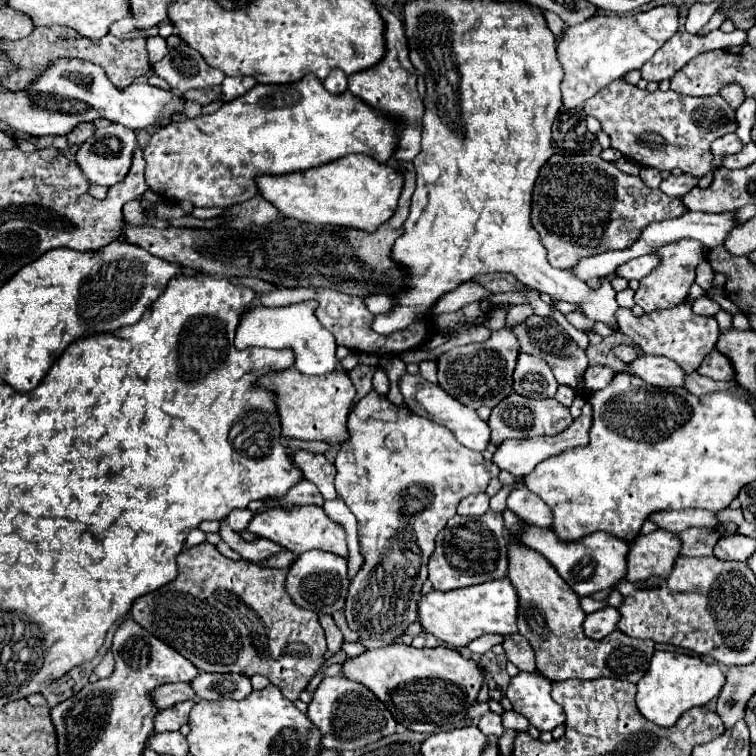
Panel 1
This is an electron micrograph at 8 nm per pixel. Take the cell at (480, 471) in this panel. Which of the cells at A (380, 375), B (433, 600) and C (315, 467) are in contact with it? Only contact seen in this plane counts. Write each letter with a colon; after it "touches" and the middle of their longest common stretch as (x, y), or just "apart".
A: touches (379, 392)
B: touches (417, 607)
C: touches (334, 480)

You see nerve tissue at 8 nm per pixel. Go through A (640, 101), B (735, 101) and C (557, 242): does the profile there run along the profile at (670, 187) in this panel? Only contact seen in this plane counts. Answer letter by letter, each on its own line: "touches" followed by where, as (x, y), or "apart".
A: touches (691, 174)
B: apart
C: touches (667, 194)

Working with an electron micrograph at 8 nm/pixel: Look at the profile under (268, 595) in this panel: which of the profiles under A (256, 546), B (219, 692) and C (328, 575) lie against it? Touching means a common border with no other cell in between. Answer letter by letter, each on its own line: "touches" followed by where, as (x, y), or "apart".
A: touches (252, 560)
B: touches (226, 672)
C: touches (292, 598)

